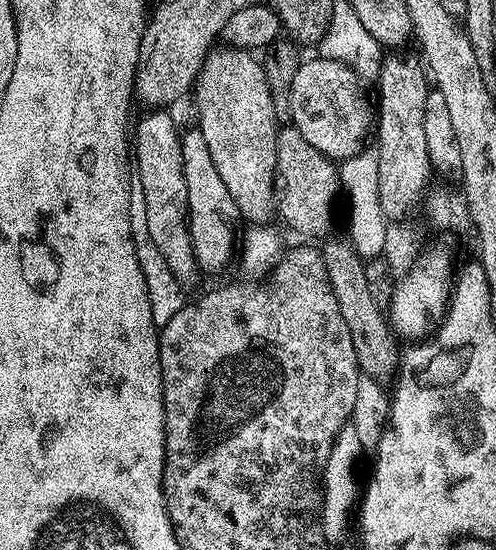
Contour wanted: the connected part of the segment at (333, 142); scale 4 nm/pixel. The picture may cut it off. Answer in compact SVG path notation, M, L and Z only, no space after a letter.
M304 59L297 74L293 74L293 86L287 95L286 111L291 111L290 123L321 154L333 162L348 160L361 151L363 139L367 136L367 126L373 116L367 113L367 104L359 93L356 73L336 60Z

